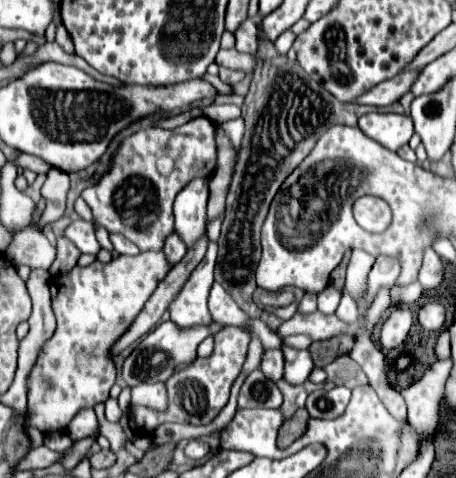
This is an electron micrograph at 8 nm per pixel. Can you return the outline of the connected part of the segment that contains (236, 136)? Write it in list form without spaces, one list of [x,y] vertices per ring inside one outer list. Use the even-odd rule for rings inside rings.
[[[238,117],[238,119],[232,119],[232,121],[226,121],[222,123],[220,127],[224,127],[224,133],[228,135],[232,147],[236,147],[236,161],[238,161],[238,151],[240,151],[240,143],[242,143],[242,137],[244,137],[244,119]]]

